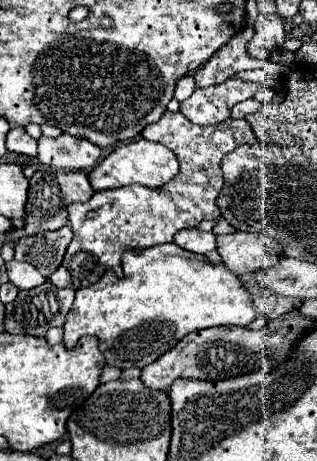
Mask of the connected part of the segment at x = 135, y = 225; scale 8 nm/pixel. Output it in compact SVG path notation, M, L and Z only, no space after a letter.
M165 111L157 123L141 131L141 137L169 147L179 159L179 173L157 189L127 185L111 191L97 191L85 203L71 203L67 209L73 241L67 247L61 269L49 279L53 285L79 289L97 283L107 269L121 265L121 255L125 251L171 243L175 233L183 227L197 227L199 221L221 217L215 203L223 185L221 159L239 145L255 141L245 119L227 119L215 127L201 127L191 123L181 111Z

